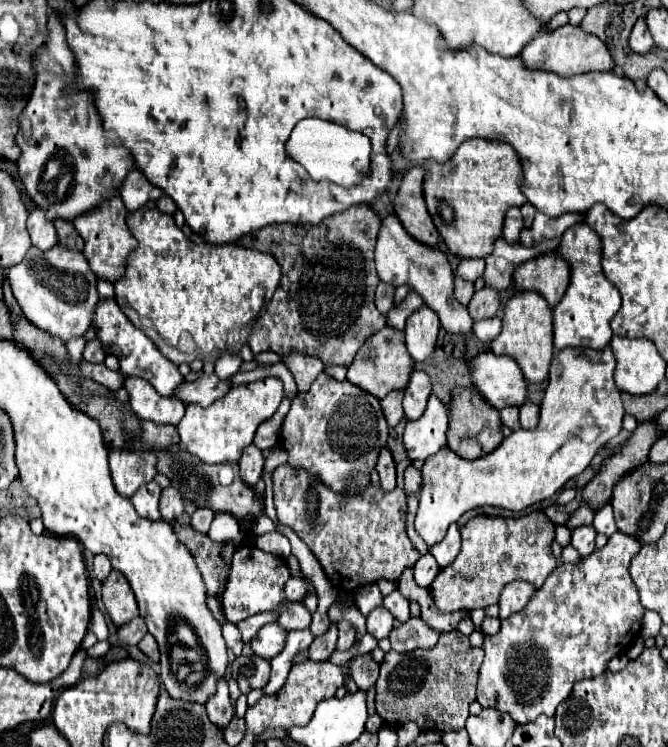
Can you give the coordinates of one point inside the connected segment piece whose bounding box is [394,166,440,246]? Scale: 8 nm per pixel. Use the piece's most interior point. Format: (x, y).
(410, 206)

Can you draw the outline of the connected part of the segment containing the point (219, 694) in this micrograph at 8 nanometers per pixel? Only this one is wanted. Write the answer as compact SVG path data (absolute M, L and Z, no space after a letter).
M220 678L216 684L216 694L208 698L206 702L206 712L208 718L216 724L220 724L220 728L226 728L228 722L234 718L232 706L230 706L230 696L228 696L228 682L226 678Z

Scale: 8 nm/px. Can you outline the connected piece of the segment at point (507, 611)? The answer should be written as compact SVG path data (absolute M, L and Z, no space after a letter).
M512 582L512 584L506 584L502 594L500 594L500 614L498 618L500 620L506 620L508 616L520 612L520 608L524 608L524 604L532 598L532 592L536 592L536 588L532 588L532 584L526 584L526 582Z

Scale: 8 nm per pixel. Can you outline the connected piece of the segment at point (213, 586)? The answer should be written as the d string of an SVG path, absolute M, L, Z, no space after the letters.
M180 522L172 524L176 530L178 540L190 550L190 554L194 556L200 574L204 578L206 590L210 596L216 596L216 592L224 590L226 584L226 576L228 572L224 570L224 562L220 558L220 544L212 542L208 536L200 536L198 532L192 532L192 526L182 526Z

